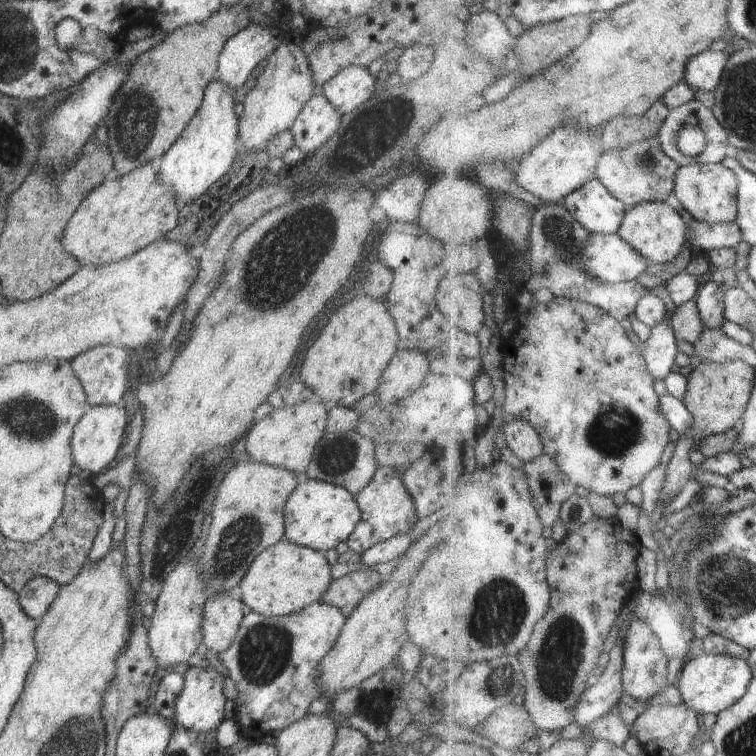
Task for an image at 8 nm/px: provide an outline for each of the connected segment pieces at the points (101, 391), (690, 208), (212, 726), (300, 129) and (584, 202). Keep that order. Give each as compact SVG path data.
M100 345L94 347L70 361L72 372L76 374L82 385L89 405L114 405L125 408L124 394L128 389L128 368L130 368L131 354L126 348L114 345Z
M723 163L684 165L676 179L676 196L695 220L730 223L739 218L739 176Z
M205 660L195 661L183 668L181 673L184 677L184 688L182 688L182 694L179 694L176 706L174 706L174 718L178 726L194 735L214 732L225 719L224 704L227 699L222 692L222 683L225 678L214 666L209 666L210 668L207 670L205 665L208 665Z
M316 93L304 104L290 128L294 144L305 155L315 152L338 132L340 118L324 95Z
M598 178L568 196L563 204L592 234L619 234L629 211Z

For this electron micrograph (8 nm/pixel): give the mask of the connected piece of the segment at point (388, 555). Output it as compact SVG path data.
M415 529L406 534L398 534L398 536L380 540L378 544L374 544L363 552L361 562L365 566L373 566L379 562L390 562L390 560L400 557L413 544L419 530Z

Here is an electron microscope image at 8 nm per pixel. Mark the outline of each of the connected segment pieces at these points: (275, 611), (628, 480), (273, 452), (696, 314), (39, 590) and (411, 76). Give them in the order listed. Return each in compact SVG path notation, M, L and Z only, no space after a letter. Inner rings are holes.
M287 540L263 550L240 581L241 601L246 610L264 616L286 616L320 602L332 579L331 565L322 551Z
M556 297L549 302L534 301L533 305L525 313L525 323L508 340L504 341L503 353L505 354L505 387L507 398L503 406L503 412L511 413L518 419L528 420L537 432L542 436L545 453L548 454L577 485L596 492L603 496L616 496L616 494L628 494L632 488L642 487L646 476L660 466L662 456L670 444L670 434L673 427L663 412L662 397L656 392L654 376L650 373L647 361L643 356L642 348L632 342L628 336L628 330L624 328L619 319L613 318L607 311L585 301Z
M313 398L310 402L300 402L292 406L274 409L264 419L254 421L242 436L246 442L246 450L252 460L256 462L290 470L303 478L306 468L312 460L316 444L326 433L327 416L324 403L317 398Z
M697 298L675 310L673 326L677 340L683 348L688 350L701 340L706 329Z
M36 576L24 584L19 592L22 610L37 622L48 612L50 605L58 596L61 586L50 578Z
M413 45L408 49L403 49L403 53L397 57L397 73L401 78L401 82L410 83L416 81L420 76L423 76L434 62L436 49L432 47L426 47L423 45Z

